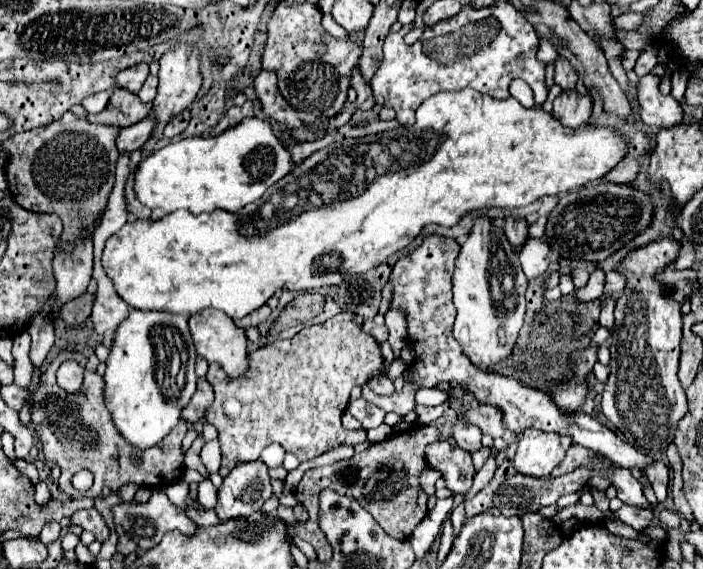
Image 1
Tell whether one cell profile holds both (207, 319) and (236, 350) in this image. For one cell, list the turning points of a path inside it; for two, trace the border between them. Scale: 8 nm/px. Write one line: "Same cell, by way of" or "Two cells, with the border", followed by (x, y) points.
Same cell, by way of (223, 330)

